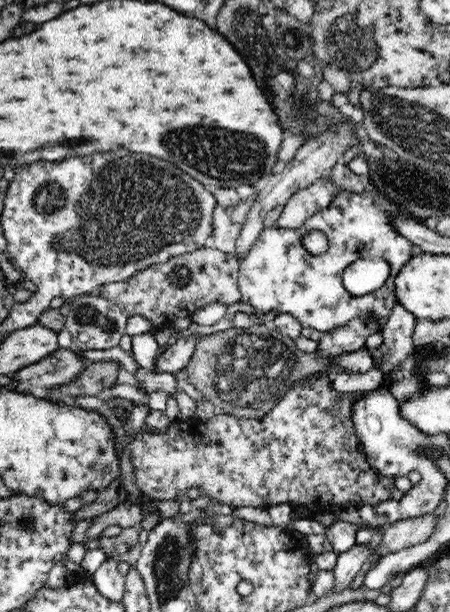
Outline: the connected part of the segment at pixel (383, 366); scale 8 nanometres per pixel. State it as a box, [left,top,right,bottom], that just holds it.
[367,302,416,377]

